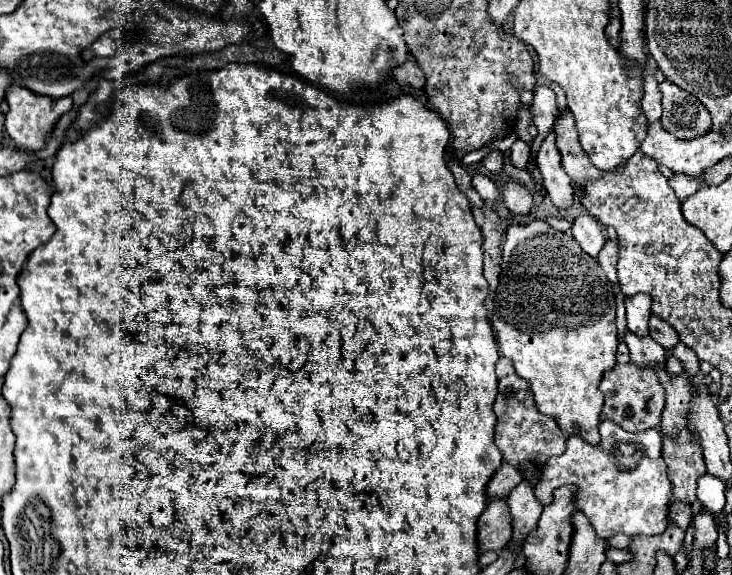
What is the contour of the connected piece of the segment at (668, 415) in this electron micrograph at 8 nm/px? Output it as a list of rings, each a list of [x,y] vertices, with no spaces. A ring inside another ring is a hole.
[[[653,368],[657,378],[661,380],[665,394],[667,394],[667,404],[661,416],[661,434],[665,436],[677,436],[677,428],[687,428],[687,410],[689,410],[689,400],[691,400],[691,388],[685,384],[685,376],[671,376],[665,368]]]

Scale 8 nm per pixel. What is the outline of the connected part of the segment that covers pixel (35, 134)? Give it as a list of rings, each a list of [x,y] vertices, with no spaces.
[[[17,84],[9,86],[5,98],[7,98],[7,104],[9,104],[9,112],[5,114],[5,132],[15,142],[15,148],[27,150],[27,152],[39,152],[41,148],[45,148],[47,136],[51,136],[57,120],[73,108],[71,98],[67,98],[67,108],[65,108],[65,98],[63,100],[51,100],[51,98],[45,98],[45,96],[37,96],[31,90],[17,86]]]

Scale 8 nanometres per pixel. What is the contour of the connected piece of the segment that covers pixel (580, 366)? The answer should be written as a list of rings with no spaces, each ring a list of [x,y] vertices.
[[[533,220],[529,224],[515,224],[515,226],[509,226],[507,230],[507,236],[505,236],[505,244],[503,244],[503,256],[501,256],[501,274],[499,274],[499,286],[495,290],[495,298],[493,298],[493,304],[495,304],[495,312],[493,312],[493,318],[491,318],[491,326],[493,330],[497,332],[497,342],[499,342],[499,352],[507,358],[511,358],[513,362],[513,368],[517,372],[517,376],[521,376],[523,380],[529,382],[531,390],[533,390],[533,396],[535,396],[535,404],[537,408],[555,418],[555,422],[559,424],[559,428],[565,432],[565,434],[579,434],[583,440],[587,440],[589,444],[599,444],[601,436],[599,436],[599,430],[597,430],[597,424],[599,424],[599,416],[601,416],[601,408],[603,408],[603,394],[599,392],[599,382],[601,382],[601,376],[605,370],[613,368],[615,366],[615,350],[617,350],[617,342],[619,342],[619,332],[617,332],[617,326],[615,326],[615,294],[609,286],[609,280],[605,278],[603,270],[599,268],[597,260],[587,256],[579,244],[575,242],[573,236],[565,234],[565,232],[559,232],[555,228],[551,228],[547,222],[543,220]]]

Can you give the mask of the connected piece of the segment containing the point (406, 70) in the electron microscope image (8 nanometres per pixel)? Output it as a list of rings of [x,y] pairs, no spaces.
[[[411,54],[407,56],[407,62],[405,64],[393,68],[393,76],[395,76],[395,80],[401,86],[411,86],[411,88],[417,88],[417,90],[425,88],[425,76],[423,76],[419,64],[413,60]]]

